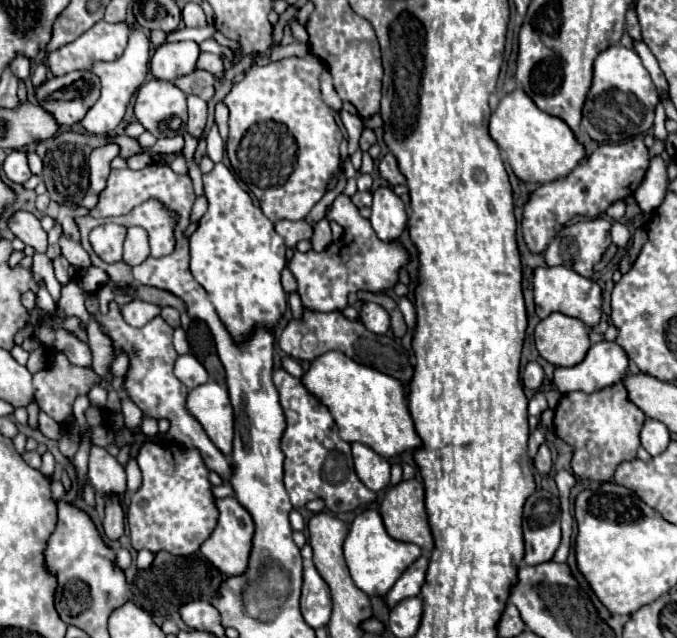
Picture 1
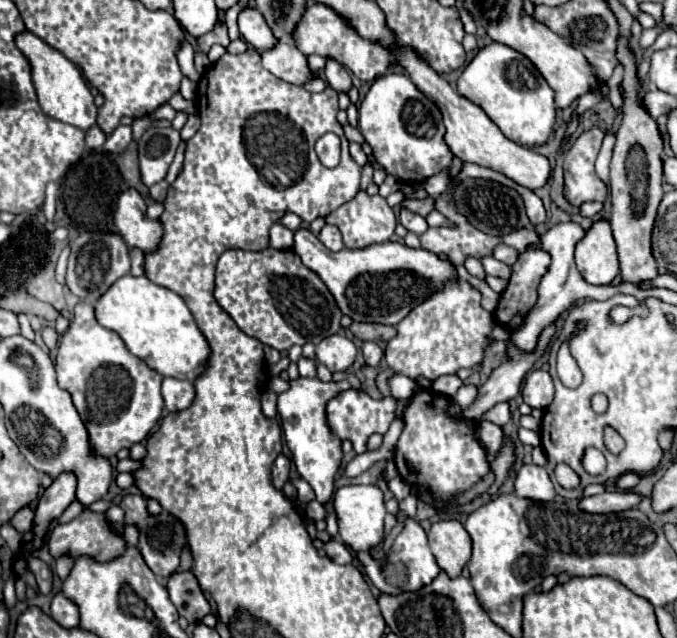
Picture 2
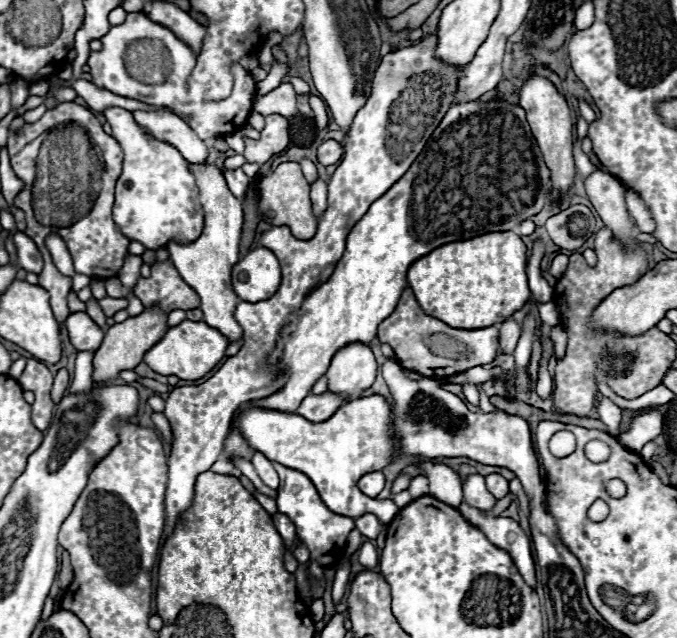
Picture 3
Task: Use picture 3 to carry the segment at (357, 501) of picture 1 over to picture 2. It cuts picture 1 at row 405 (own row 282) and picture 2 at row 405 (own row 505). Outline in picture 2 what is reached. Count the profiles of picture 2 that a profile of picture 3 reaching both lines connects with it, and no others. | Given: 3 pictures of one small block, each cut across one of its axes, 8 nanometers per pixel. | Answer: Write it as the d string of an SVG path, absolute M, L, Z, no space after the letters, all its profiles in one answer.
M164 378L162 382L162 398L168 412L186 410L194 402L194 384L188 380Z

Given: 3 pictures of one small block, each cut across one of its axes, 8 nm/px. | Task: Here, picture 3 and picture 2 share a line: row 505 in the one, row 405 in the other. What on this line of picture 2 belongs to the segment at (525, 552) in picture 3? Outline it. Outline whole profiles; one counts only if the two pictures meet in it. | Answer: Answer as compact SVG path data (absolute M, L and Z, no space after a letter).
M462 386L462 388L456 392L454 398L456 398L456 402L458 402L462 408L466 408L466 406L472 404L474 396L476 396L476 386Z

